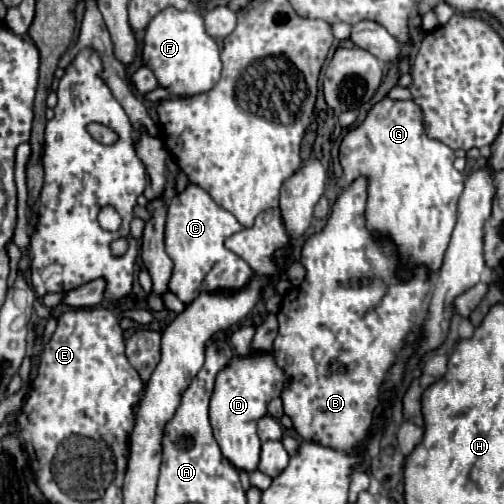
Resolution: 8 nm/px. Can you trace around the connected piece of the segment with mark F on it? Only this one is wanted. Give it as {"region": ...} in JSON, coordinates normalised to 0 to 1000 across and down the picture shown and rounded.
{"region":[[[329,16],[310,28],[286,67],[282,111],[290,131],[310,143],[317,171],[333,175],[349,190],[385,190],[409,183],[437,159],[437,91],[405,56],[405,32],[393,20]]]}

